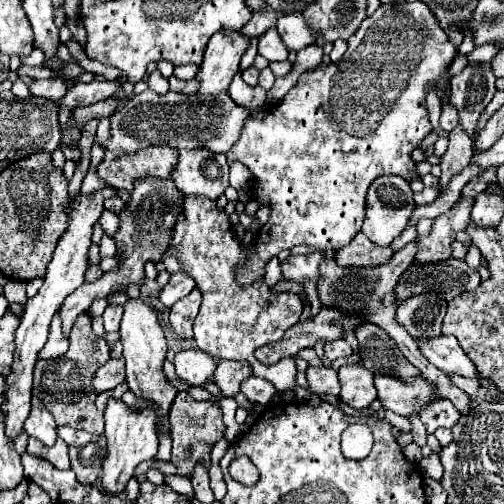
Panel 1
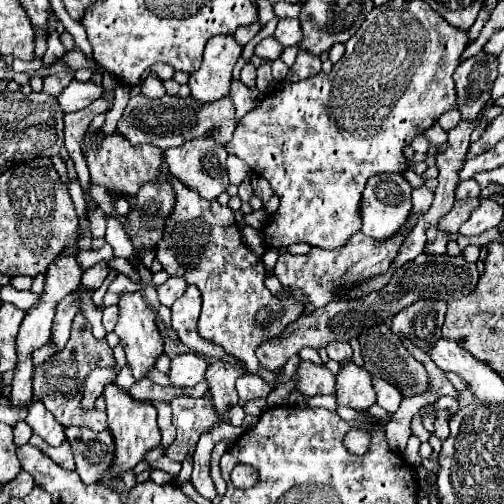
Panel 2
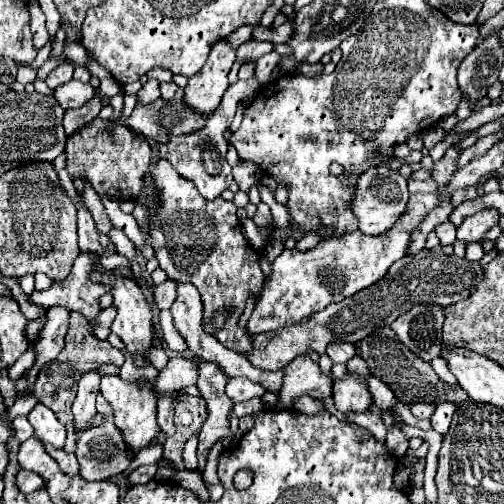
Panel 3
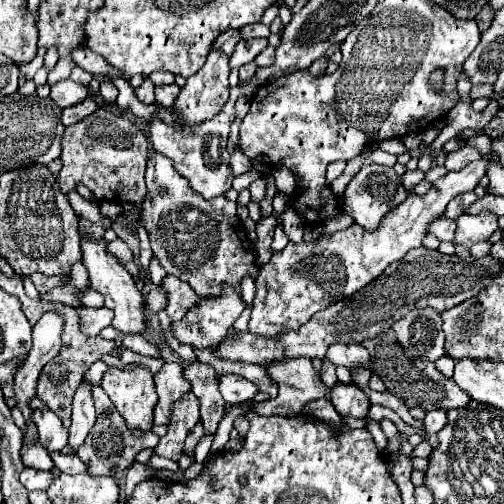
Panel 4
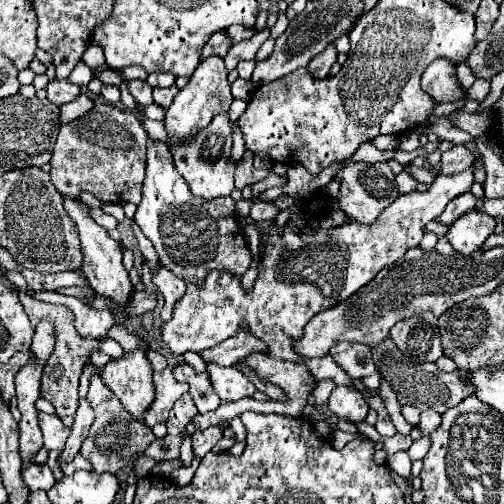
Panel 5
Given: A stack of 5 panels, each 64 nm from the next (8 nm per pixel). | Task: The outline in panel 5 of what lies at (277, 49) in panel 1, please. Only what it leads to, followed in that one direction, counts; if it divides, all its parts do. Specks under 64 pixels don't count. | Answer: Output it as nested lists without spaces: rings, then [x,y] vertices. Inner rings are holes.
[[[262,30],[258,32],[256,36],[252,36],[250,40],[242,40],[242,42],[236,42],[230,52],[226,54],[226,68],[228,70],[234,70],[238,62],[242,60],[254,60],[256,52],[260,50],[260,46],[264,44],[264,40],[268,40],[268,30]]]

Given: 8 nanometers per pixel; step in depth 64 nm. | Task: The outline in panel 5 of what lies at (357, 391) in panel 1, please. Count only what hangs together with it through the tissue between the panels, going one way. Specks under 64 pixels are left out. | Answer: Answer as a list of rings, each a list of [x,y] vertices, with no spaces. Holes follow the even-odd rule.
[[[336,386],[330,394],[328,404],[334,414],[338,414],[340,418],[350,420],[350,422],[360,422],[368,414],[366,398],[362,396],[362,392],[356,392],[354,388]]]

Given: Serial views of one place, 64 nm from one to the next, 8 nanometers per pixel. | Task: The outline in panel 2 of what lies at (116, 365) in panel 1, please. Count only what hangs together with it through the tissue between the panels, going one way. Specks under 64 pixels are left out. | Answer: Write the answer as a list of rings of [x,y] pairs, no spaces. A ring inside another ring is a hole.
[[[114,366],[92,370],[90,376],[86,378],[86,390],[84,390],[82,406],[84,408],[94,408],[94,400],[104,392],[104,386],[106,384],[114,384],[114,382],[116,382],[116,370],[114,370]]]

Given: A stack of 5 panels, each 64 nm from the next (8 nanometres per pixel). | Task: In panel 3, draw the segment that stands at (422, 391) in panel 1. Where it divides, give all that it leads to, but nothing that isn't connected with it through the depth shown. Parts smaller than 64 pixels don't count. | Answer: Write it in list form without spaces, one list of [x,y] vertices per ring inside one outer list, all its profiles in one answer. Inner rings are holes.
[[[370,378],[368,384],[370,384],[370,392],[372,392],[372,396],[374,396],[374,404],[376,404],[376,406],[380,406],[380,408],[384,408],[384,410],[392,410],[392,408],[396,406],[396,396],[394,396],[394,392],[392,392],[382,380]]]

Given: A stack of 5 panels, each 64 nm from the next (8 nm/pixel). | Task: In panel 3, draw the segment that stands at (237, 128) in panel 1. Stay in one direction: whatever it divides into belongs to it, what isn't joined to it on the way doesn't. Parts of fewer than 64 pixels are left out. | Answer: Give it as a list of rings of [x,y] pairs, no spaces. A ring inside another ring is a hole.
[[[156,100],[152,104],[136,102],[130,118],[124,120],[136,136],[154,140],[156,144],[166,144],[170,136],[198,132],[210,116],[196,116],[192,108],[184,108],[184,102],[166,102]]]

